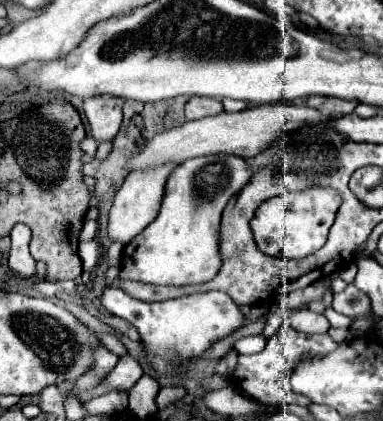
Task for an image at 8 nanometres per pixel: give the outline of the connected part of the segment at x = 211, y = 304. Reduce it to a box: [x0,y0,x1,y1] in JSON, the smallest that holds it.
[100,286,246,379]

